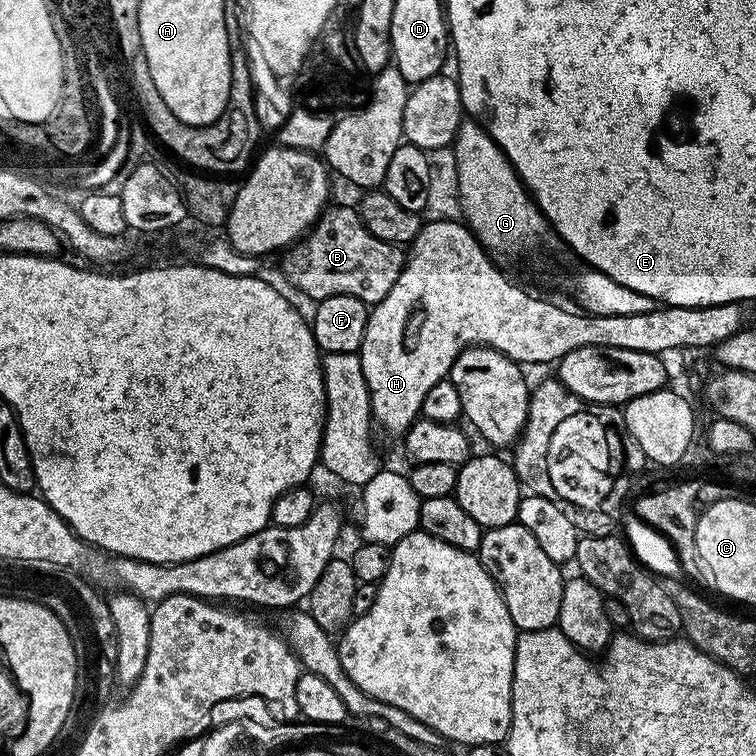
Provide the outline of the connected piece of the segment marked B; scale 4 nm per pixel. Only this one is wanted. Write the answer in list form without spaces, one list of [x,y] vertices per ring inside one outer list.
[[[329,207],[299,242],[283,253],[280,268],[284,276],[312,302],[334,294],[350,294],[369,306],[382,302],[390,294],[390,286],[402,274],[406,252],[403,247],[374,238],[355,208]]]

